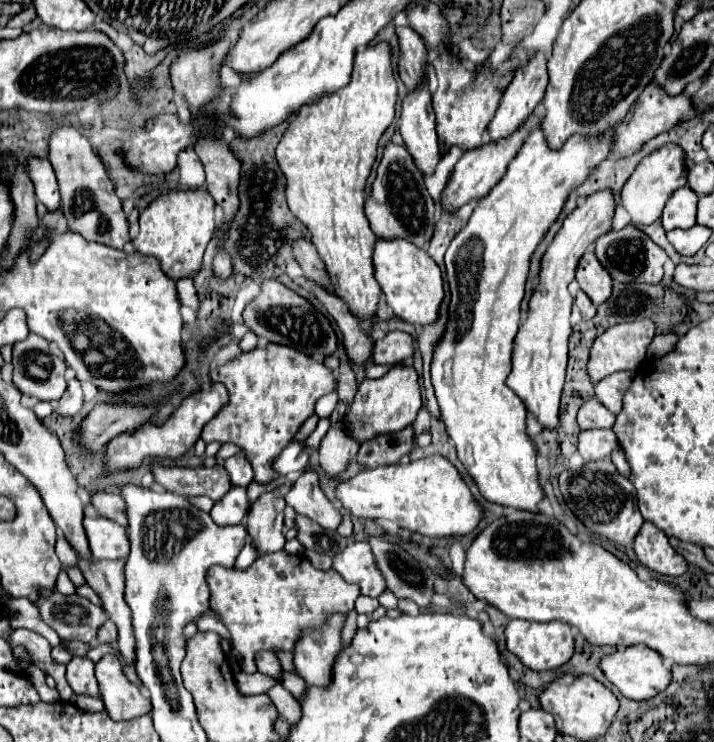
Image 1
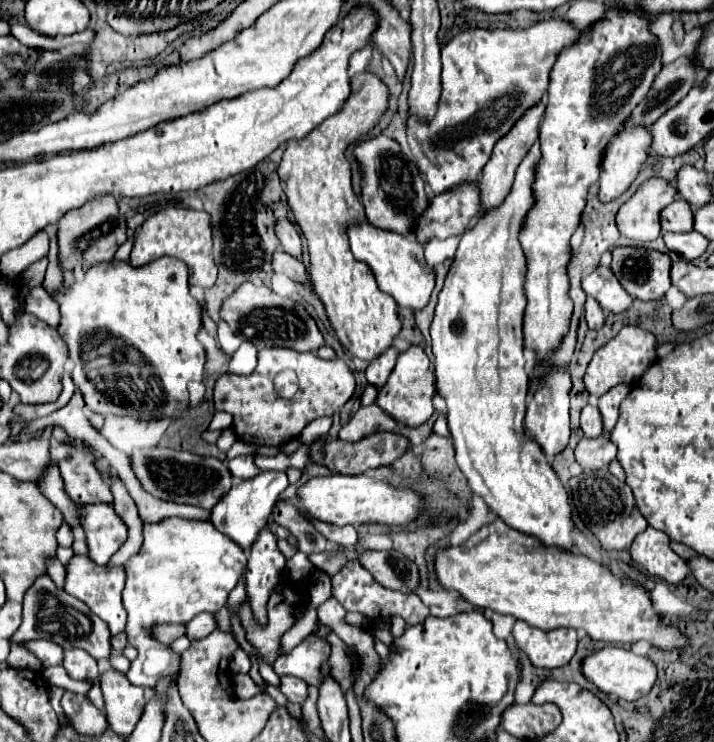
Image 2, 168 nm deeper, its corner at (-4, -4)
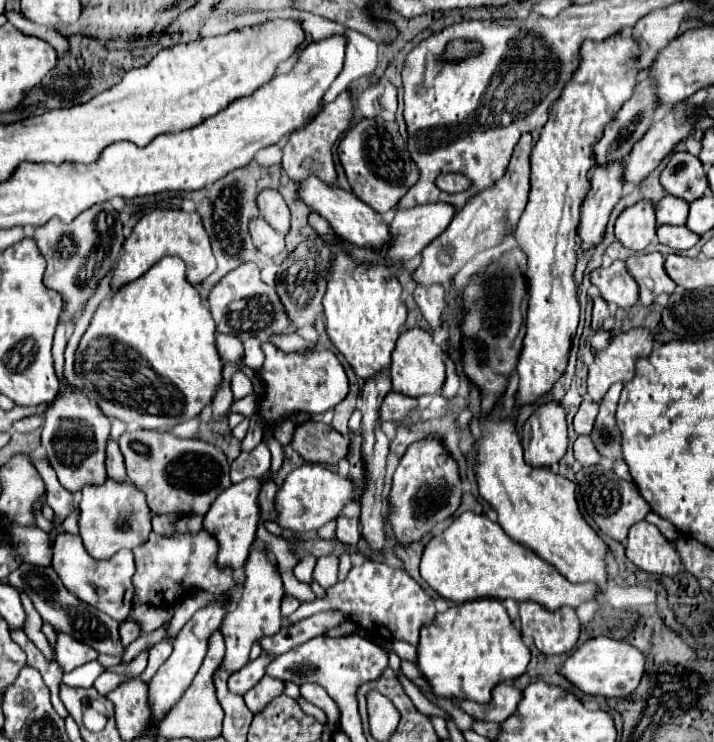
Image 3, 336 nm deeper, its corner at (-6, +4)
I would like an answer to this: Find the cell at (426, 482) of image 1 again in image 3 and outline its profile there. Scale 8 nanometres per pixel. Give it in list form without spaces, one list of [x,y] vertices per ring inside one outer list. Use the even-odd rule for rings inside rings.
[[[304,464],[286,476],[282,488],[276,494],[276,508],[278,508],[276,522],[282,528],[290,528],[294,532],[318,530],[324,524],[336,520],[342,514],[344,506],[358,498],[358,492],[360,488],[354,484],[352,478],[342,476],[322,464]]]

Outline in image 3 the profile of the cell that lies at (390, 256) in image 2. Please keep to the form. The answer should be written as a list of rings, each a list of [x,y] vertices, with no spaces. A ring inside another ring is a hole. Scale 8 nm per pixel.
[[[310,176],[298,186],[298,194],[306,206],[316,210],[334,226],[338,236],[342,236],[352,244],[358,244],[358,248],[386,248],[386,244],[390,244],[390,228],[388,228],[390,224],[368,204],[358,200],[352,192],[346,192],[338,186],[326,186],[316,176]]]

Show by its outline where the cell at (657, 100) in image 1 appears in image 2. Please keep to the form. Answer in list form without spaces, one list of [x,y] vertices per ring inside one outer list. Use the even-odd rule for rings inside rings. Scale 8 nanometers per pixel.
[[[622,128],[610,140],[600,162],[598,198],[602,204],[612,202],[630,188],[644,164],[644,152],[648,152],[650,142],[650,132],[646,128],[636,128],[636,132]]]

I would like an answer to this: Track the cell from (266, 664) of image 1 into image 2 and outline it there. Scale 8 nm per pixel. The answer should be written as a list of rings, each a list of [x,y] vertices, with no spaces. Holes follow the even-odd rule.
[[[286,676],[280,678],[282,686],[280,692],[292,702],[292,704],[304,704],[308,698],[308,684],[304,684],[302,680],[296,680],[294,676]]]

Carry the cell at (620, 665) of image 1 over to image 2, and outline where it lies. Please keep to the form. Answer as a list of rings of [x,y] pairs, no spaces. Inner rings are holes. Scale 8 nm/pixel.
[[[616,646],[602,648],[600,652],[594,652],[588,658],[584,658],[582,674],[604,694],[616,696],[616,698],[622,698],[628,702],[634,702],[640,696],[646,696],[656,682],[656,666],[650,658],[636,656],[632,650],[624,650],[624,648],[616,648]]]

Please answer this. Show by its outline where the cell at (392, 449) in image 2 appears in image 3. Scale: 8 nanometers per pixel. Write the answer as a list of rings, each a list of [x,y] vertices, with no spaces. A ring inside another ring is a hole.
[[[308,420],[296,426],[290,446],[306,462],[330,466],[330,464],[338,464],[338,460],[348,456],[350,440],[328,424]]]

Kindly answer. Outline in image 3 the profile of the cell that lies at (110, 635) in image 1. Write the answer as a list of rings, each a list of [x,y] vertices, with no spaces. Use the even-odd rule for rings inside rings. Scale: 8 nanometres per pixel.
[[[124,620],[124,622],[120,624],[120,640],[122,640],[122,646],[124,646],[124,648],[126,648],[130,642],[134,642],[138,636],[140,636],[140,628],[138,628],[136,622]]]

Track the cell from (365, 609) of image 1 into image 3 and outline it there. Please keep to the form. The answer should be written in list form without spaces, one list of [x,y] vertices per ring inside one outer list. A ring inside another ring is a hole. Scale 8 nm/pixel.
[[[285,595],[281,601],[281,615],[289,617],[299,607],[299,601],[290,595]]]

